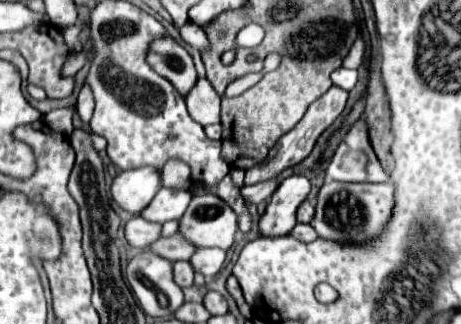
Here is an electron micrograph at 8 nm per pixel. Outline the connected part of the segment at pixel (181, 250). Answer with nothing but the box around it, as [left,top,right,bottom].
[150,233,196,261]

